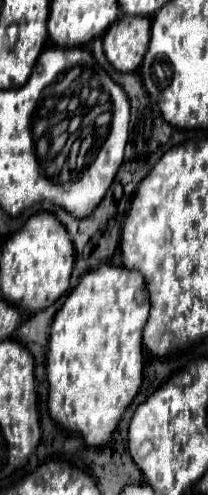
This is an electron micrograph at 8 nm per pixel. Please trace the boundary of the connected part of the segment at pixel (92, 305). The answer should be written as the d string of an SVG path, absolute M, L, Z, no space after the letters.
M103 263L97 271L81 277L79 285L69 293L65 305L53 319L47 351L47 383L49 413L69 431L79 431L89 447L109 443L125 409L135 399L143 381L143 345L141 333L149 317L149 293L143 277L133 271Z

